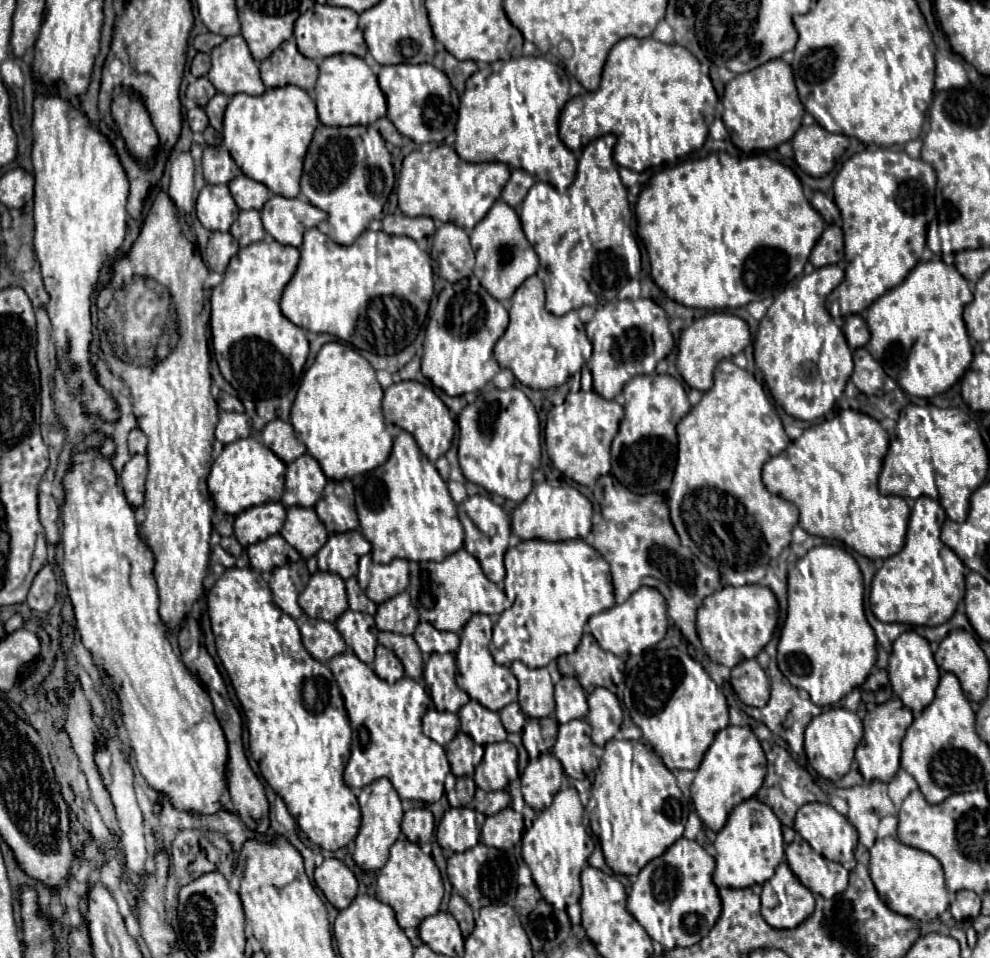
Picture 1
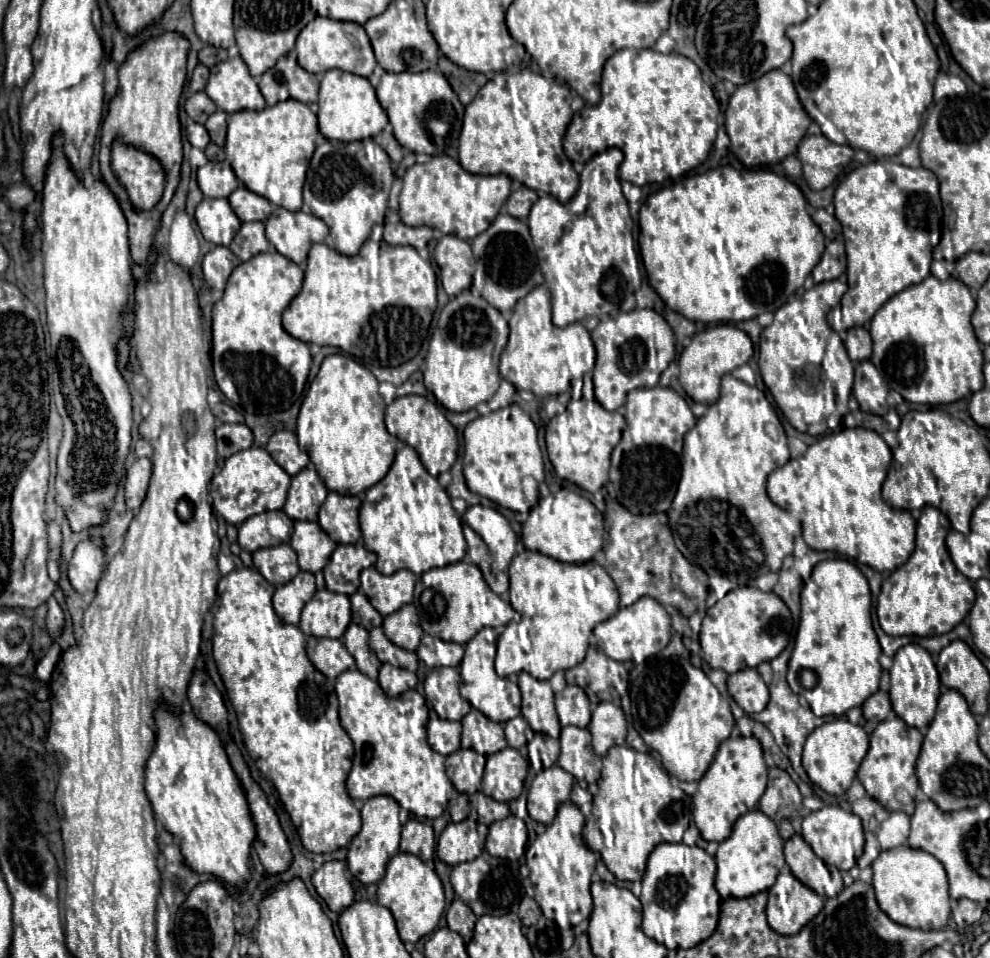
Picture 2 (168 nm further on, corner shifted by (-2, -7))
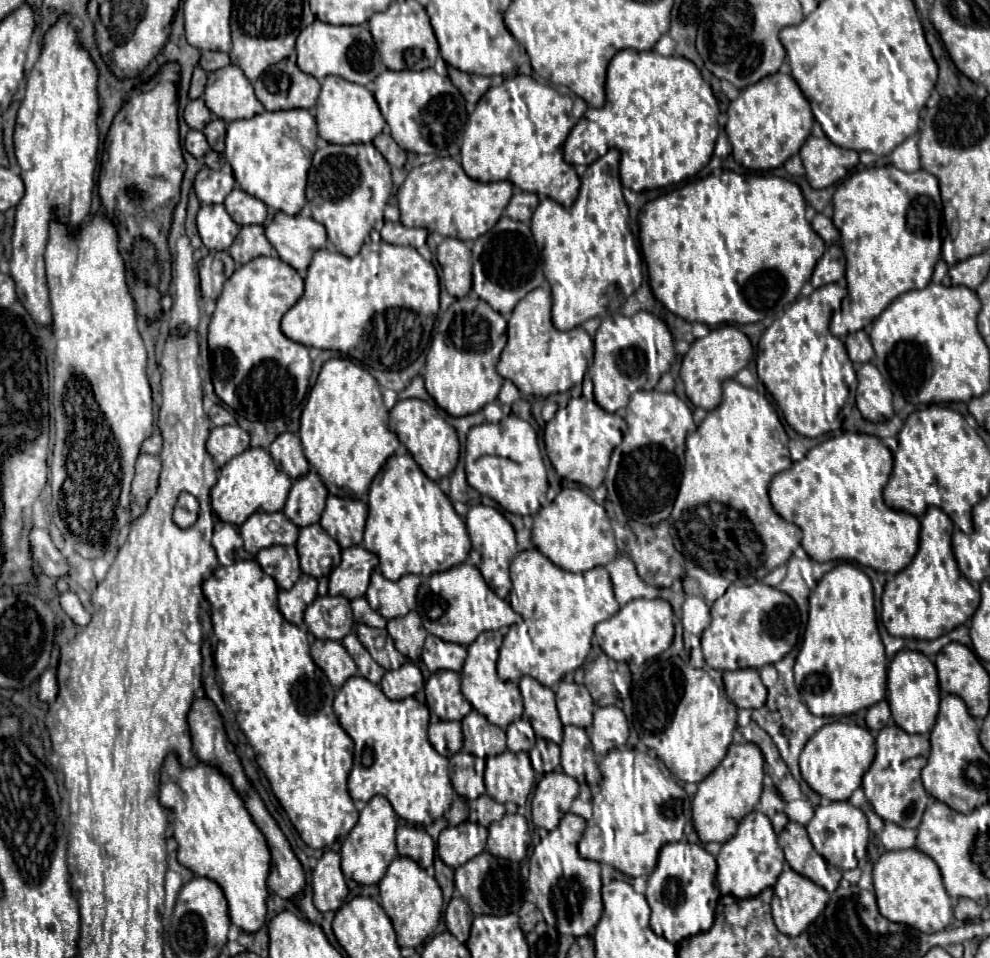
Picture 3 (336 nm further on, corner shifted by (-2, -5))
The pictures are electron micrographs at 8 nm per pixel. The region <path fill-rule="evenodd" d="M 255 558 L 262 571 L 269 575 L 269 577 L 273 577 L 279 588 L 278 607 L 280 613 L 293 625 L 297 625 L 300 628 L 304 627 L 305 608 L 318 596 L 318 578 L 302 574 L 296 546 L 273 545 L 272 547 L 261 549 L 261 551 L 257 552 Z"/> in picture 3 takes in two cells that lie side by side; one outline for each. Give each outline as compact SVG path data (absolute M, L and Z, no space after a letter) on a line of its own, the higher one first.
M273 545L261 549L255 557L269 577L273 577L279 589L291 589L302 574L296 546Z
M301 574L291 589L278 590L278 607L283 617L293 625L304 627L304 611L317 598L318 578Z

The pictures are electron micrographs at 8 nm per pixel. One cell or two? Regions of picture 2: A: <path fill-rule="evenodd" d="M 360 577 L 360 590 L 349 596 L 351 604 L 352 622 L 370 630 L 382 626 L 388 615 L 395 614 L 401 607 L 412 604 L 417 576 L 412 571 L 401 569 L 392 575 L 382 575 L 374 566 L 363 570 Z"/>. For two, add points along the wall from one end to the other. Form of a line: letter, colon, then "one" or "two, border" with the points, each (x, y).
A: two, border (359, 590), (365, 595), (368, 602), (384, 617)

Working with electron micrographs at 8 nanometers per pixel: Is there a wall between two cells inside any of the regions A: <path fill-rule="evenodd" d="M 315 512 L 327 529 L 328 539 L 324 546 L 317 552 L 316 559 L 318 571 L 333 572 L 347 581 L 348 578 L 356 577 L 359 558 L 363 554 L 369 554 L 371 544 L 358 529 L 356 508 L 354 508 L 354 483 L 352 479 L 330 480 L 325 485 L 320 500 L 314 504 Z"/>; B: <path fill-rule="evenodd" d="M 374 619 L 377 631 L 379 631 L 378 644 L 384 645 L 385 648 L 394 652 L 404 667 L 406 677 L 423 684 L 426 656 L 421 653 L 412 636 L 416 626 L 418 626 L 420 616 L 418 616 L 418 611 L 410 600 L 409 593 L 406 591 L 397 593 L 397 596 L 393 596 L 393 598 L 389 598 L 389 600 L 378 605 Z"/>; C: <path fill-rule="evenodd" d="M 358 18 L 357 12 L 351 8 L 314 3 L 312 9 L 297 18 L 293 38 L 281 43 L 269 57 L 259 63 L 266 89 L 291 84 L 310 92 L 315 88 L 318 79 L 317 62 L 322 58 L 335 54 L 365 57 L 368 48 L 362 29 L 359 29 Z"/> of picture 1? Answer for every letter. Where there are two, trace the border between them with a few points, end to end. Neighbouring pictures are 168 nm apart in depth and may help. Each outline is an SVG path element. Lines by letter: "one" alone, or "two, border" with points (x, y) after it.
A: two, border (357, 529), (334, 532), (328, 535)
B: two, border (379, 631), (387, 630), (411, 635)
C: two, border (294, 38), (296, 47), (304, 55), (316, 62)

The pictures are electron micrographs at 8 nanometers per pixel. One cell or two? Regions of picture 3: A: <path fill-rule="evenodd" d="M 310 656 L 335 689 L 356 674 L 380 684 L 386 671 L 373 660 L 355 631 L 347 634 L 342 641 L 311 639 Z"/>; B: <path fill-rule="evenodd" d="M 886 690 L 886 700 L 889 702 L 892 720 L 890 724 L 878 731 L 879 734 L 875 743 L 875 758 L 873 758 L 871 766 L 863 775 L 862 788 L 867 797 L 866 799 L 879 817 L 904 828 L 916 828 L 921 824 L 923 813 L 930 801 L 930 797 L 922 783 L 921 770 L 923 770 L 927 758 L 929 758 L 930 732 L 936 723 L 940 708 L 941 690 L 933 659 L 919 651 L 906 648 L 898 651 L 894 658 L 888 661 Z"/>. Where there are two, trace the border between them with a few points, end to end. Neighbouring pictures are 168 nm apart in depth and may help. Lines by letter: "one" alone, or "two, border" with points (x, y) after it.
A: two, border (342, 641), (341, 644), (356, 665), (358, 673)
B: two, border (891, 721), (906, 732), (929, 734)

